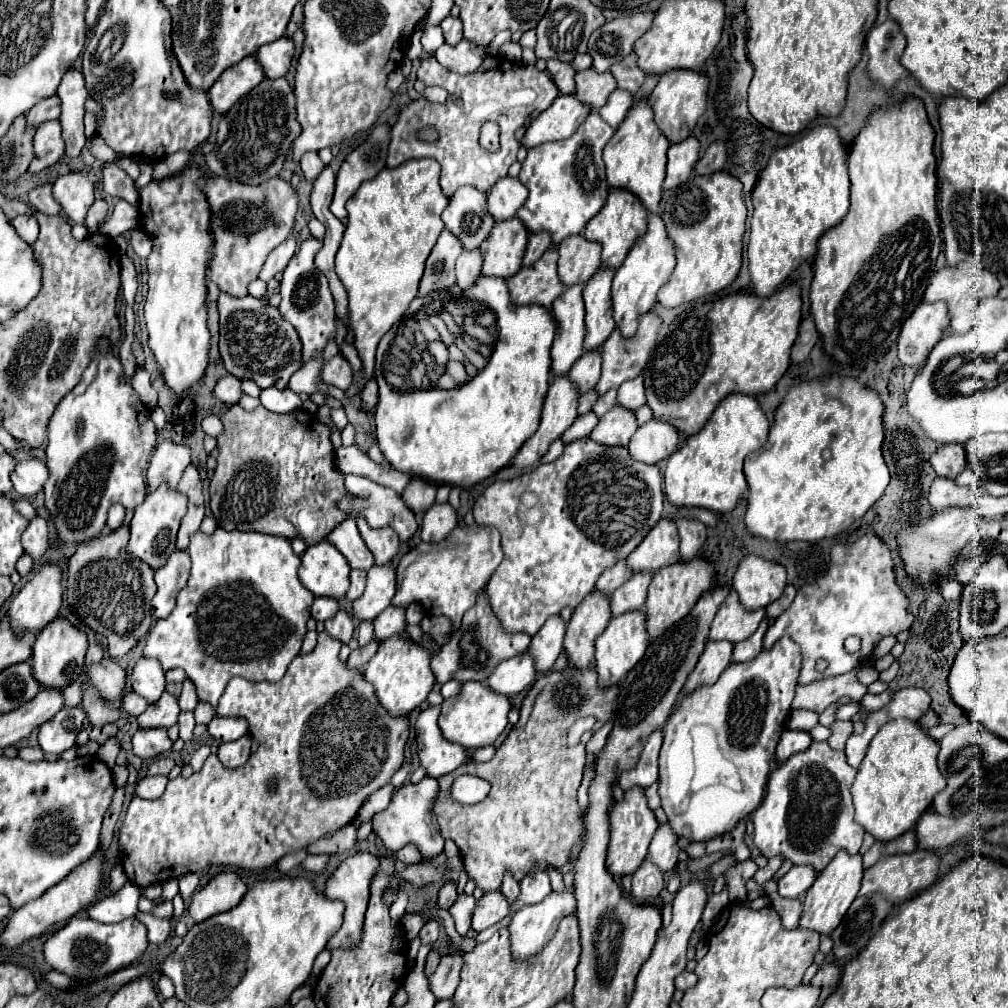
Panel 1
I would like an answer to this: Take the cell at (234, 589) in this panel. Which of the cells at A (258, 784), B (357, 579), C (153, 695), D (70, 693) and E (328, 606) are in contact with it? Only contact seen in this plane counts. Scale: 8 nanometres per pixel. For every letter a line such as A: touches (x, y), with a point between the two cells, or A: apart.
A: touches (257, 681)
B: apart
C: touches (157, 660)
D: apart
E: touches (310, 606)

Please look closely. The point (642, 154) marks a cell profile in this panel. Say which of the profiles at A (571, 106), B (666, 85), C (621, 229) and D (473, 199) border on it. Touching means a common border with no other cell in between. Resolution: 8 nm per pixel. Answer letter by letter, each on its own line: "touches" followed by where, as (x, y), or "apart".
A: apart
B: touches (656, 123)
C: touches (634, 195)
D: apart

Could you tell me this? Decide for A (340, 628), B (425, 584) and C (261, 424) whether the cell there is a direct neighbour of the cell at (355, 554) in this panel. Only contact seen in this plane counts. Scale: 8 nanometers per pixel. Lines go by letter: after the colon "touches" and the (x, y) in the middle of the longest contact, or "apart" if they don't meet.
A: apart
B: apart
C: touches (336, 526)

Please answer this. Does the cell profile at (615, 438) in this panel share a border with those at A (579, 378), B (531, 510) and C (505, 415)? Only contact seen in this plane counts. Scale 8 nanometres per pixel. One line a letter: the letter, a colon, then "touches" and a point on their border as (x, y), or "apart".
A: apart
B: touches (604, 443)
C: apart

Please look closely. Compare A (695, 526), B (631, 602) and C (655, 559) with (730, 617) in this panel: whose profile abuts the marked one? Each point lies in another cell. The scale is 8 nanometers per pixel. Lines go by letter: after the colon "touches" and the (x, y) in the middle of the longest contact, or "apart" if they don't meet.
A: apart
B: apart
C: apart

